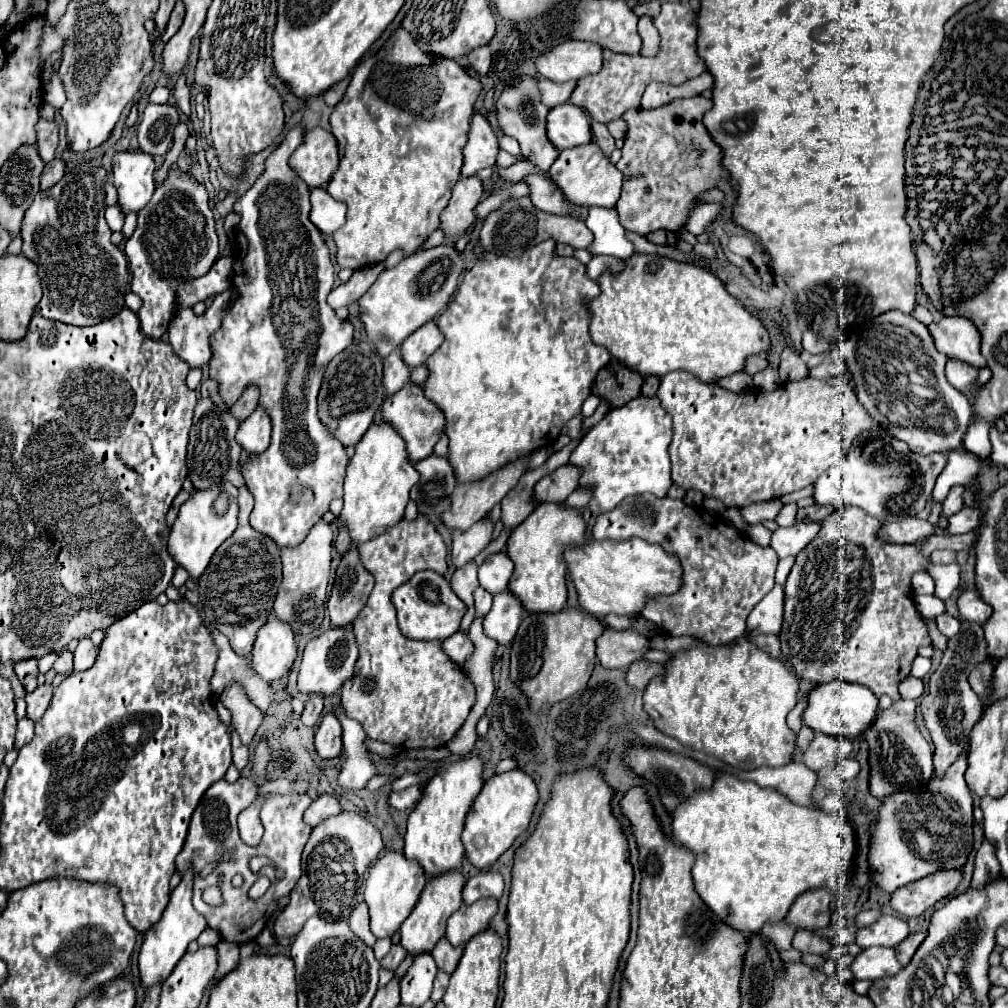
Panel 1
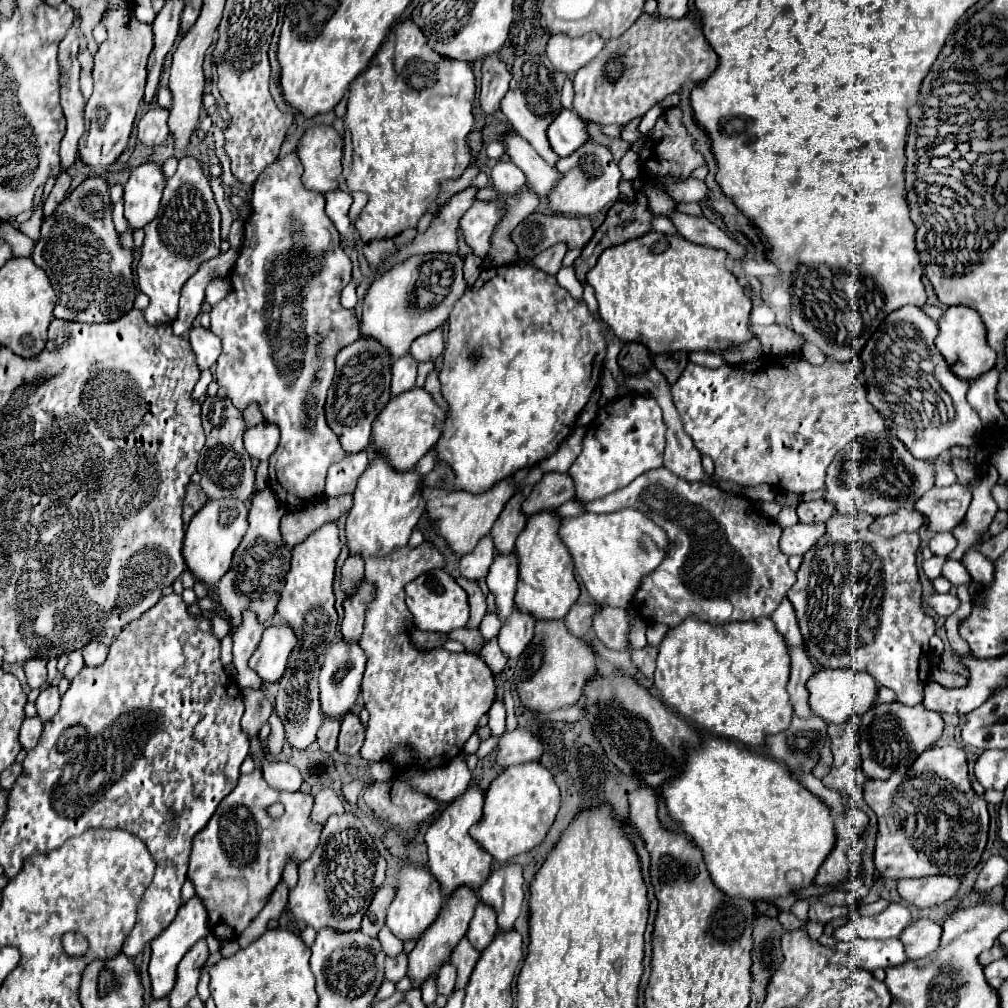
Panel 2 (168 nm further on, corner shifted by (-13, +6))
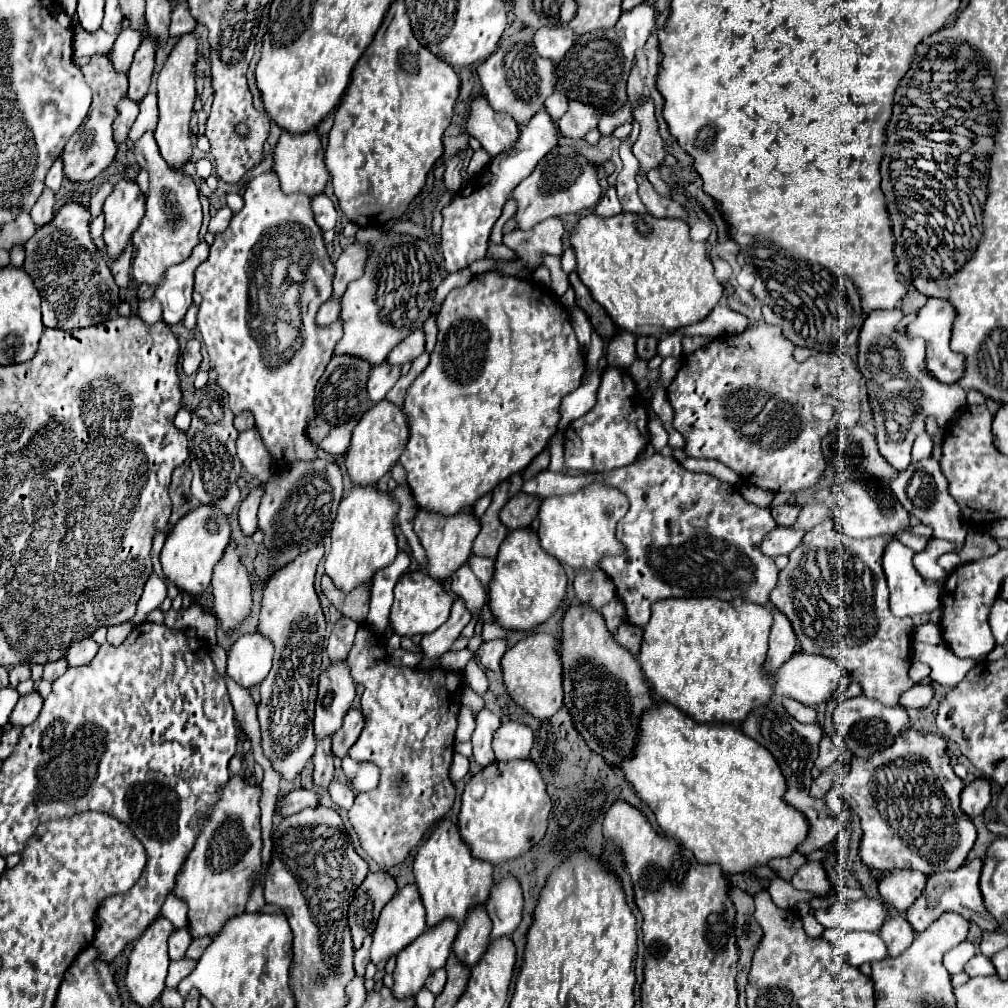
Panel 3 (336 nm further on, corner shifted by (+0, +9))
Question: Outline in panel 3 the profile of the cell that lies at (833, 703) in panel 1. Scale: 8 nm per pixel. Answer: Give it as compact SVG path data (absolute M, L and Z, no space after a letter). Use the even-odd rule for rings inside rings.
M805 651L795 653L791 659L785 661L783 667L779 667L773 675L773 691L779 697L791 697L803 705L809 707L817 707L825 701L829 701L845 683L849 683L849 673L845 669L841 669L837 663L833 663L833 659L825 659L825 657L817 657L817 655L809 655Z

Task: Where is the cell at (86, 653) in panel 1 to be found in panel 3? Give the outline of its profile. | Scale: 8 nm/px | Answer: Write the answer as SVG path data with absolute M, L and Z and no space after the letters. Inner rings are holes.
M89 637L89 639L83 639L83 641L79 641L79 643L73 643L73 645L69 647L65 659L67 659L67 663L69 663L71 667L75 667L75 665L87 665L87 663L91 663L91 659L95 657L97 649L99 649L99 645Z

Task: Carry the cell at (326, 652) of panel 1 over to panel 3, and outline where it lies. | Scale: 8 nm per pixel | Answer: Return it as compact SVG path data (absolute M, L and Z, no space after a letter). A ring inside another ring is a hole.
M345 661L333 663L319 675L319 695L315 705L315 735L317 739L331 737L341 729L345 713L355 699L355 683Z

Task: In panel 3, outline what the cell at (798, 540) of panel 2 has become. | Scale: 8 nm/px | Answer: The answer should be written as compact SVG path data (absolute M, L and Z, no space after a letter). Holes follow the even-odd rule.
M775 527L761 543L761 551L767 557L777 557L777 555L789 555L803 539L803 531L791 529L791 527Z

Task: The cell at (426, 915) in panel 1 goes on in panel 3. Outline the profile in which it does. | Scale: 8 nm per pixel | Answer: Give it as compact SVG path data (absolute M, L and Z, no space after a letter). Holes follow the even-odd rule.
M441 921L437 927L425 931L421 937L417 937L413 941L413 945L405 947L405 951L401 951L397 955L397 967L393 971L393 979L395 979L395 985L393 985L393 995L397 999L409 999L409 997L415 997L419 993L419 989L423 989L425 985L425 979L445 967L449 955L451 955L451 945L455 941L455 935L459 931L459 925L455 921Z

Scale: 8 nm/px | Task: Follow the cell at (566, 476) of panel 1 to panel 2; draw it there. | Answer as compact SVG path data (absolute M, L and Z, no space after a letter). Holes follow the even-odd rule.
M548 472L542 476L542 480L532 488L530 496L522 504L522 512L526 516L538 514L542 510L556 510L564 502L572 500L576 494L574 480L570 474L558 474Z

